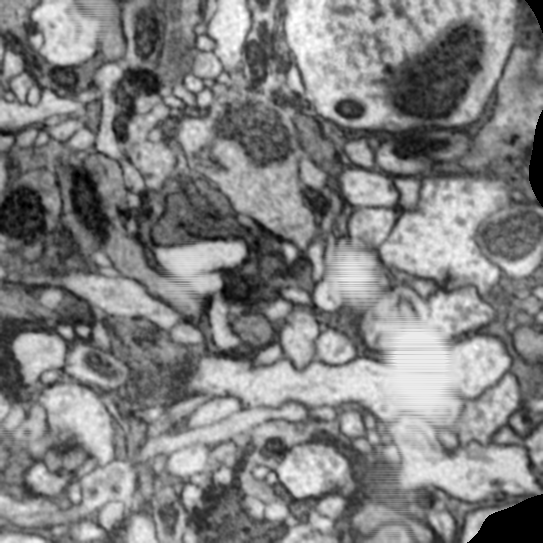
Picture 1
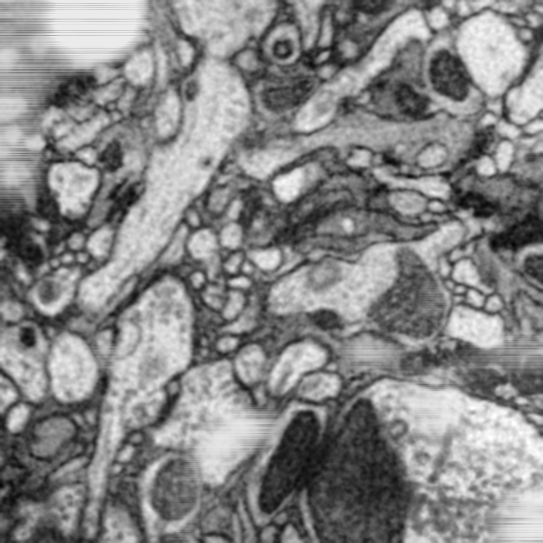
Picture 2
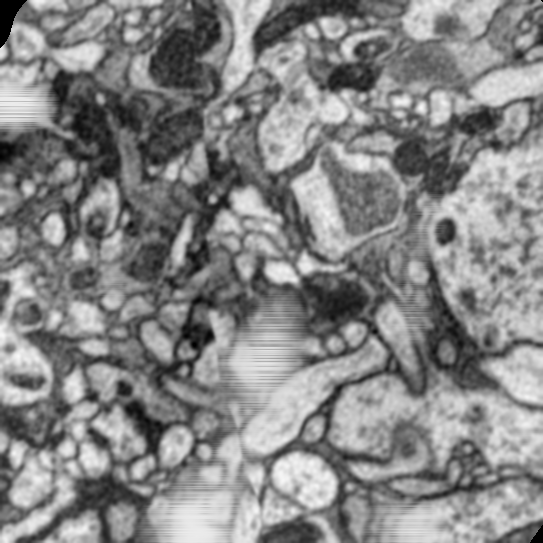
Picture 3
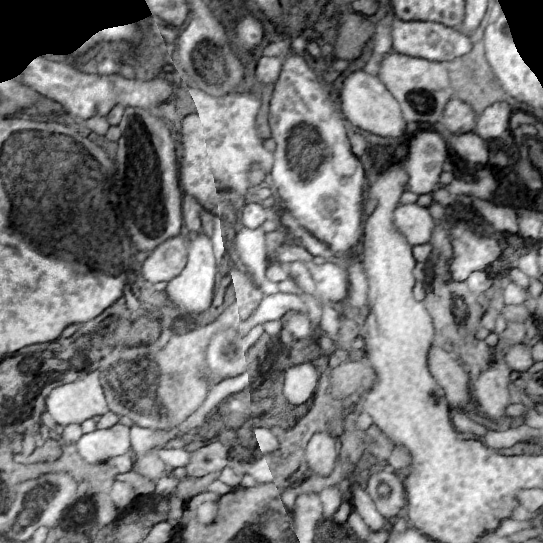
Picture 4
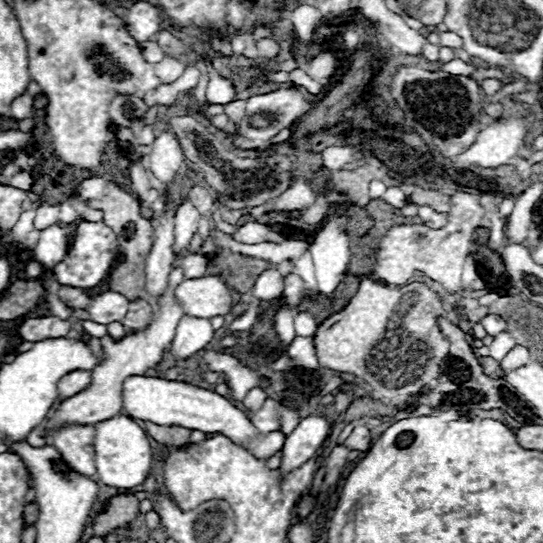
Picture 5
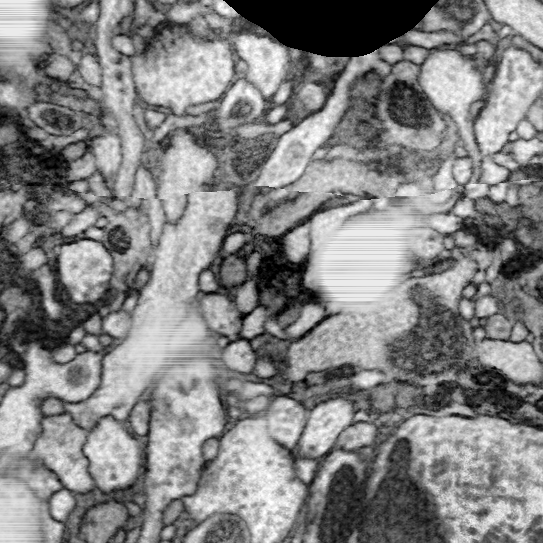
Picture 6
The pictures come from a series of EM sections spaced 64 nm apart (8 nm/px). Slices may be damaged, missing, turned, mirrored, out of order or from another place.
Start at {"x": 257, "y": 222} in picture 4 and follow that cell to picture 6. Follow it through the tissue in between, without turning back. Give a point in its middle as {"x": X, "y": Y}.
{"x": 257, "y": 404}

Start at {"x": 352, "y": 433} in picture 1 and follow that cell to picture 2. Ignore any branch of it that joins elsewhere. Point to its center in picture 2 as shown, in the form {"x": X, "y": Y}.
{"x": 99, "y": 245}

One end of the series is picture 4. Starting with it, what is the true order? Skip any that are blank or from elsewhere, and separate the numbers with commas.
4, 2, 6, 1, 5, 3

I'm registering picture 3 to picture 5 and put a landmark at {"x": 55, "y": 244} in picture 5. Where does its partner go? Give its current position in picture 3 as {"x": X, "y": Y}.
{"x": 94, "y": 452}

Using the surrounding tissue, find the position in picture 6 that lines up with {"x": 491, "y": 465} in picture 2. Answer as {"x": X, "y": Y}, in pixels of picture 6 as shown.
{"x": 538, "y": 490}

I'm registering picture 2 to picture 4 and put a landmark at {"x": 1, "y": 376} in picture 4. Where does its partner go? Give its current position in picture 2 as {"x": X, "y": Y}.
{"x": 520, "y": 389}

